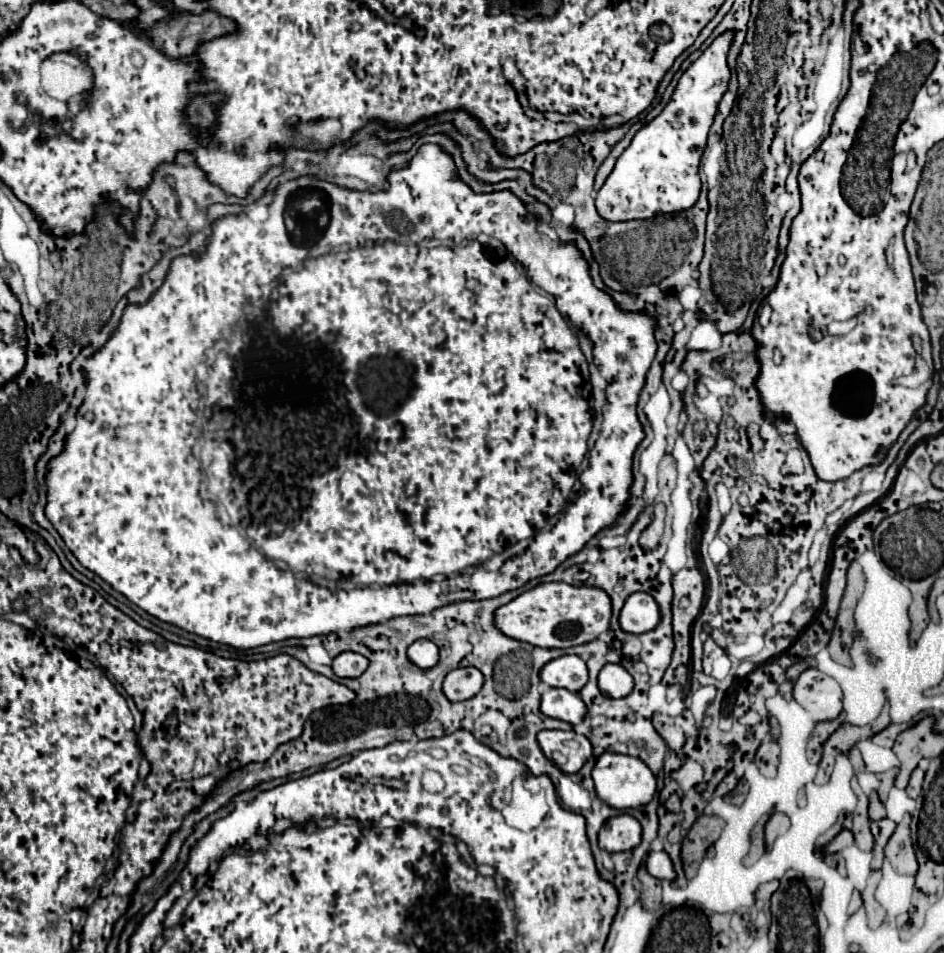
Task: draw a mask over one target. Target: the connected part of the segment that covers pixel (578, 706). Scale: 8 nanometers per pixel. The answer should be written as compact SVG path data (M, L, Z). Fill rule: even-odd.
M551 688L541 696L541 712L551 718L565 720L573 726L581 724L587 716L587 706L577 692L563 688Z

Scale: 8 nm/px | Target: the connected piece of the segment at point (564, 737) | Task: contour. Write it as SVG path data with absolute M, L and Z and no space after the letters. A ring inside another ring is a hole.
M541 730L537 734L539 746L545 752L547 758L551 758L553 752L561 752L567 758L567 764L561 768L571 772L579 772L581 766L593 756L593 746L587 740L587 736L577 732L563 732L563 730Z

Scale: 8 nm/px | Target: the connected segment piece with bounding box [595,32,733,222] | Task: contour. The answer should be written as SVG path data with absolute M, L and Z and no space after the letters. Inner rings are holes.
M725 32L683 72L679 78L677 88L673 90L673 96L669 104L663 108L663 112L653 118L645 128L641 128L627 150L619 156L615 170L605 180L603 188L597 192L597 212L609 220L609 222L621 222L621 220L635 220L635 218L653 218L657 214L671 214L691 208L701 192L701 180L699 180L699 160L703 154L703 148L707 144L707 132L713 124L713 118L717 114L717 106L721 96L727 90L729 82L729 66L725 62L729 44L733 40L733 32Z

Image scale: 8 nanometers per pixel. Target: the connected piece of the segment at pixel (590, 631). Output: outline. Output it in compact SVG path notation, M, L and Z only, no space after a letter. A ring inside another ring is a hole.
M565 582L539 584L495 612L495 626L515 638L541 648L569 648L587 644L609 630L611 598L595 586L569 586Z

